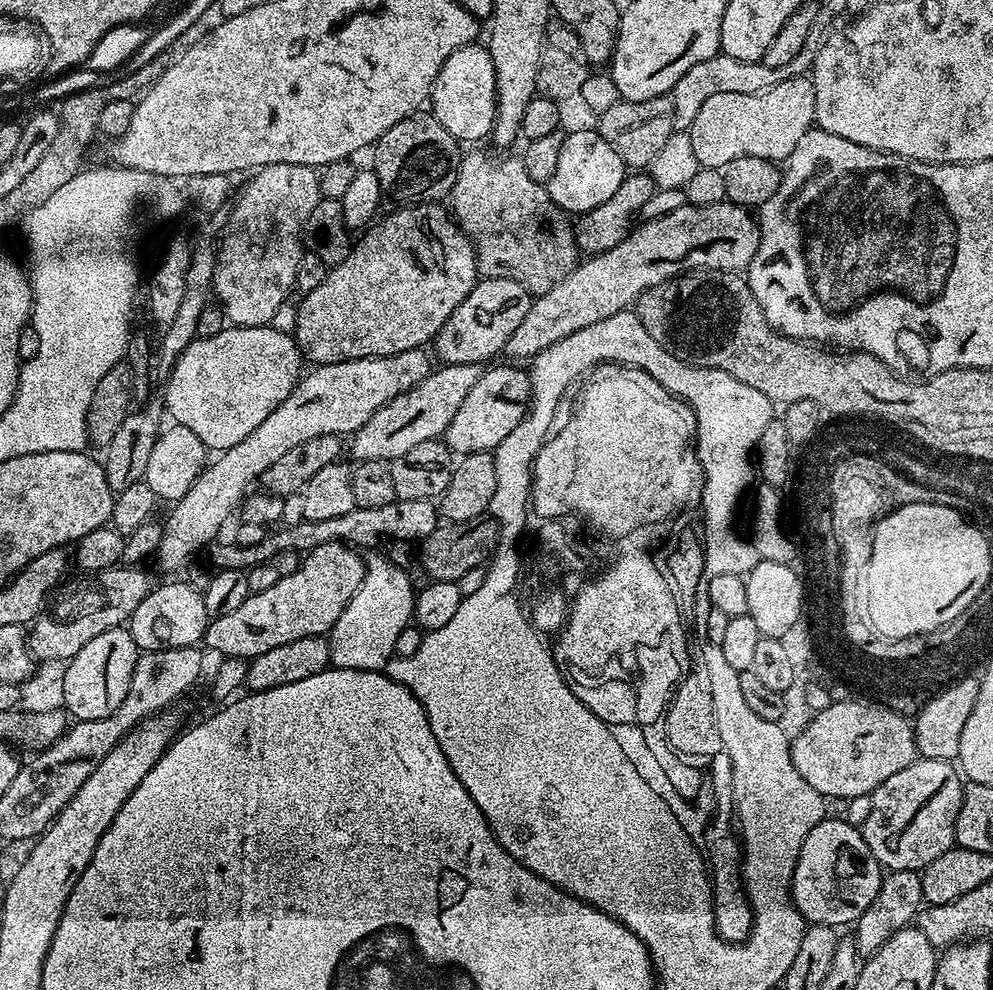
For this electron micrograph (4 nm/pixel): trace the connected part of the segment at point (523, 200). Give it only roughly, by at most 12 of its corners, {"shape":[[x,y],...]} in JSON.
{"shape":[[465,151],[450,211],[485,280],[535,298],[576,269],[573,221],[519,155]]}

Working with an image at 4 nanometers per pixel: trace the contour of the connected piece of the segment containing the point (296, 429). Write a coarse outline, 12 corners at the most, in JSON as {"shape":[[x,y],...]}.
{"shape":[[427,351],[321,364],[163,521],[168,572],[309,438],[358,431],[430,371]]}

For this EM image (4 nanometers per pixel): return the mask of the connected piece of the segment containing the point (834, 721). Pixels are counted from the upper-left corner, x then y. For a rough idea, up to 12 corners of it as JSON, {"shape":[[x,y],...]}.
{"shape":[[838,700],[790,740],[825,798],[867,797],[917,758],[909,717]]}

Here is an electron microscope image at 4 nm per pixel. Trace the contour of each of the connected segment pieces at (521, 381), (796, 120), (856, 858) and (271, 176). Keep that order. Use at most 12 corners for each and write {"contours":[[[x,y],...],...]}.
{"contours":[[[481,371],[444,431],[491,453],[524,417],[527,371]],[[791,76],[706,98],[687,134],[700,167],[787,161],[816,91]],[[819,820],[790,875],[808,924],[855,925],[882,866],[863,831]],[[317,169],[253,171],[218,237],[225,321],[262,328],[296,287]]]}

